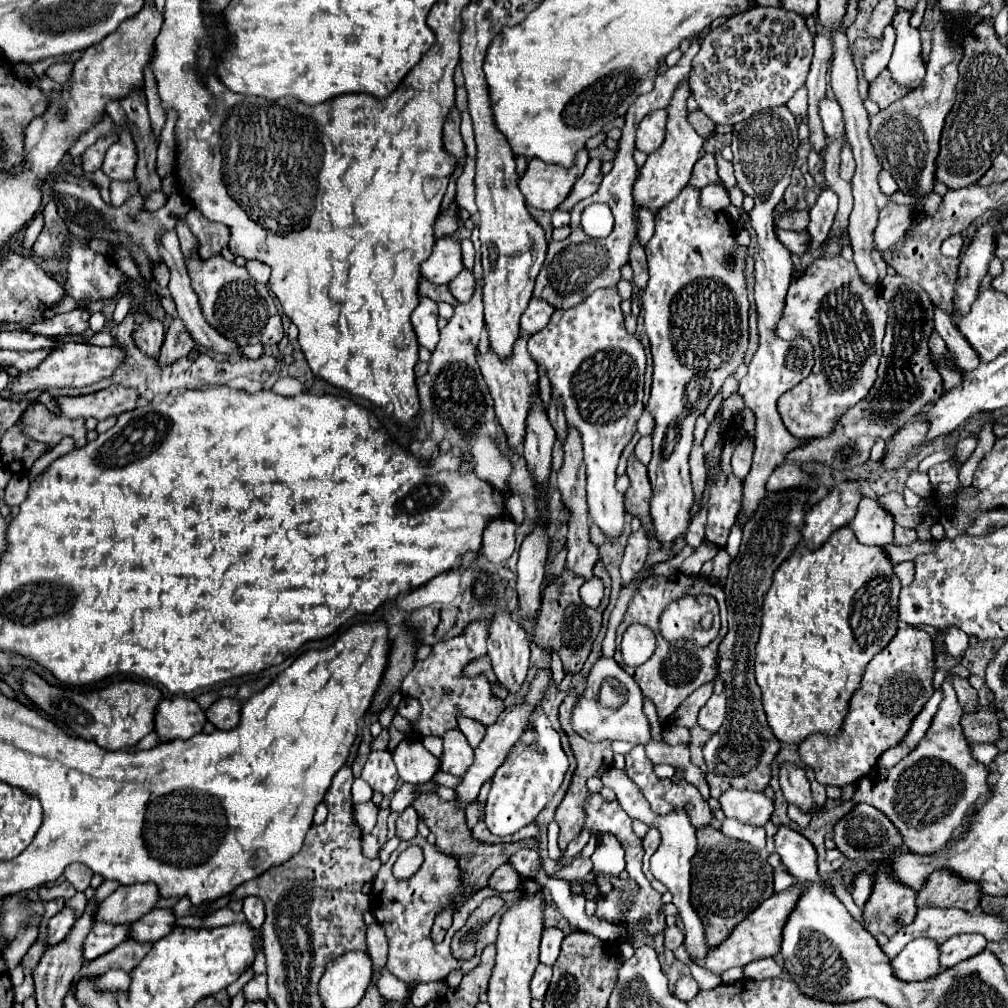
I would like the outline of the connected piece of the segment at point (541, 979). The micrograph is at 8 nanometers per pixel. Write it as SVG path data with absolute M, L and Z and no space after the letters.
M539 964L535 970L535 976L531 980L531 996L543 1000L547 986L549 986L549 980L551 980L551 968L545 964Z

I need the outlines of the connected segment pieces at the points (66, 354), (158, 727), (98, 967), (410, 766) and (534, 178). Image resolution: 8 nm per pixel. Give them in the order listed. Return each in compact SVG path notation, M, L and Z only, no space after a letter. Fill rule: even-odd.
M67 338L67 344L61 344L53 356L47 356L39 368L33 368L31 372L19 372L17 378L11 380L11 394L23 394L31 390L41 390L41 388L65 388L65 386L87 386L95 384L115 372L115 368L123 362L123 352L115 346L109 348L99 348L99 346L87 346L81 340ZM63 346L63 348L61 348Z
M185 696L163 698L155 710L155 732L161 742L189 740L199 734L205 724L205 714L195 700Z
M125 940L123 944L119 944L111 952L85 964L79 970L79 978L97 978L97 976L103 976L107 970L113 970L113 968L131 972L141 962L141 958L149 952L149 948L151 948L151 944L147 944L147 942L139 944L133 940Z
M405 738L395 748L393 760L397 764L399 778L409 784L425 784L439 770L439 760L415 738Z
M587 150L577 154L573 168L563 168L557 164L545 164L539 158L533 158L519 180L519 188L529 206L545 212L553 212L569 196L575 180L583 174L589 162Z

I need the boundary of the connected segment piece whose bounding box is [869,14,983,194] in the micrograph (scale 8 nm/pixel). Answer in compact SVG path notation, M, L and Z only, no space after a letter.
M941 14L933 26L931 38L931 56L927 62L927 76L923 84L909 92L905 98L897 100L889 108L871 116L869 140L875 148L875 154L885 170L889 170L899 184L901 192L927 194L933 190L935 182L935 158L939 154L939 136L943 130L945 116L949 114L955 102L957 86L957 64L963 58L963 38L979 24L979 16L969 18L951 18Z

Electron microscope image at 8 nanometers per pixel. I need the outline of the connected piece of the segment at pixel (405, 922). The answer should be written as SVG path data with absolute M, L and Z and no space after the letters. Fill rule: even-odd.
M415 836L413 840L409 842L401 842L397 846L397 850L393 850L389 862L385 862L375 880L373 880L373 890L371 890L371 912L377 920L377 924L381 924L387 932L387 938L389 938L389 958L387 958L387 968L389 972L393 972L399 980L403 980L405 984L411 984L411 982L431 982L431 980L443 980L447 978L447 974L455 968L461 968L461 970L471 970L475 968L475 962L479 960L469 960L469 962L459 962L457 958L451 956L451 950L449 950L449 944L455 936L457 930L463 928L465 920L469 918L469 914L485 900L485 898L491 898L491 896L501 896L505 900L507 906L511 906L519 892L495 892L491 888L483 888L479 890L477 894L473 894L473 898L465 900L459 904L455 916L453 916L453 926L451 930L447 932L447 942L441 942L441 944L433 944L431 942L431 926L433 926L433 920L437 916L437 912L449 904L449 898L459 902L459 898L463 898L463 888L461 888L461 874L459 874L459 868L455 864L455 860L447 854L441 854L437 850L437 846L431 846L427 844L425 838L421 836ZM409 844L417 844L423 852L425 852L425 862L421 864L421 868L409 878L409 880L397 880L393 878L391 874L391 866L393 862L397 860L397 856L403 852L403 846L409 846ZM393 908L397 910L397 918L393 918ZM399 912L401 912L401 918L399 918Z

